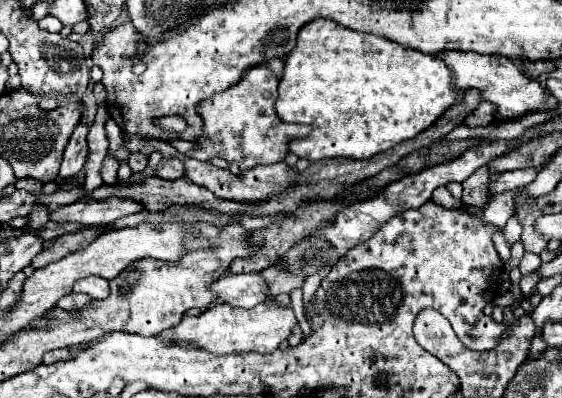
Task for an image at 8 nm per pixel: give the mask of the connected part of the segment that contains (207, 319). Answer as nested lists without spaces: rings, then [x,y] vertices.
[[[268,295],[260,305],[252,309],[234,309],[230,305],[214,305],[206,309],[198,317],[184,317],[182,323],[170,331],[162,333],[162,339],[176,341],[176,343],[194,343],[196,347],[202,347],[216,355],[226,353],[246,353],[246,351],[258,351],[258,353],[272,353],[278,349],[282,341],[286,341],[292,333],[292,329],[298,325],[296,315],[292,307],[284,307],[276,303],[272,295]]]

